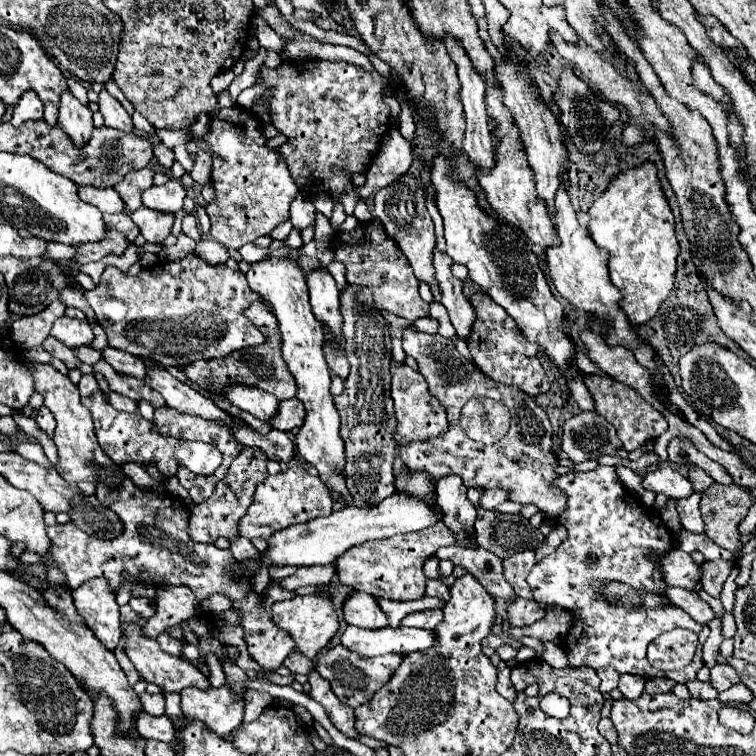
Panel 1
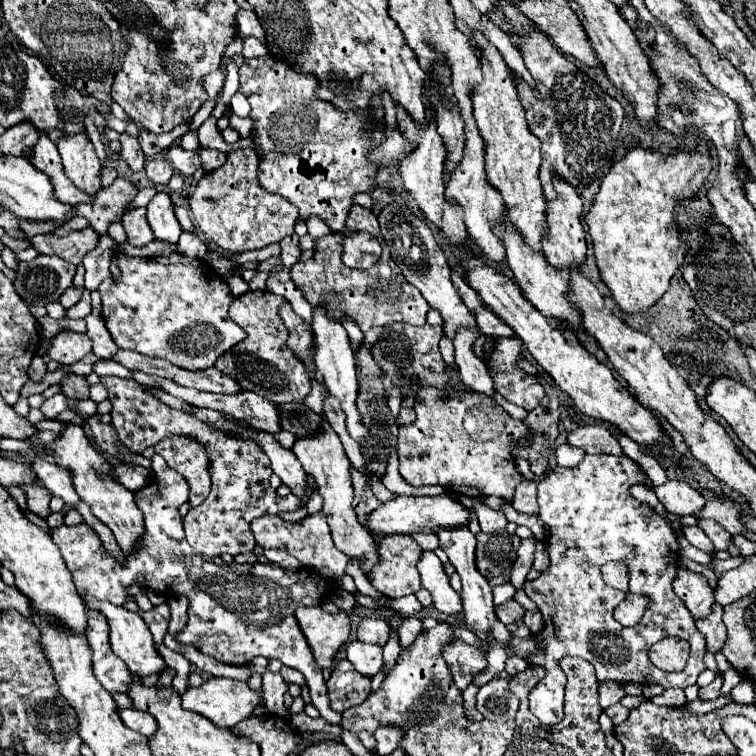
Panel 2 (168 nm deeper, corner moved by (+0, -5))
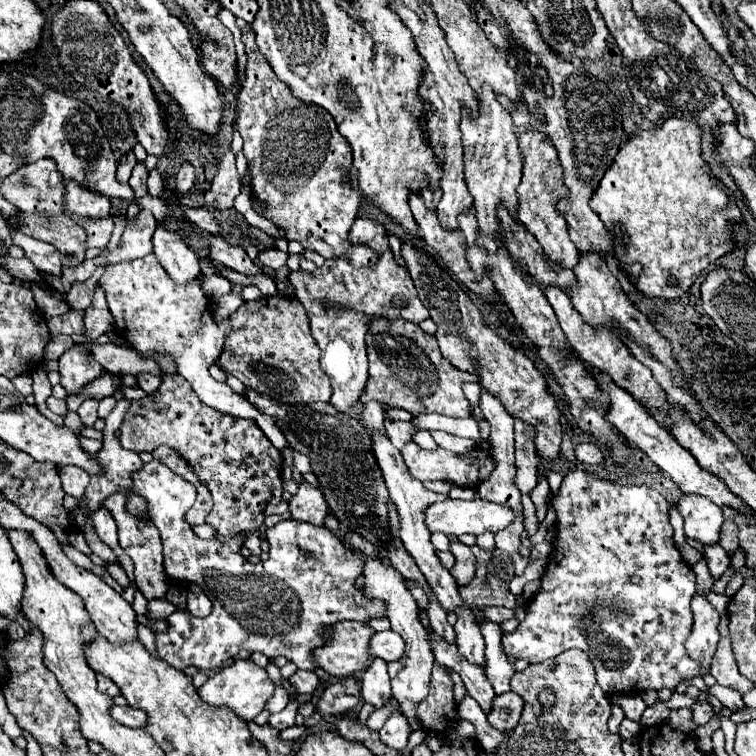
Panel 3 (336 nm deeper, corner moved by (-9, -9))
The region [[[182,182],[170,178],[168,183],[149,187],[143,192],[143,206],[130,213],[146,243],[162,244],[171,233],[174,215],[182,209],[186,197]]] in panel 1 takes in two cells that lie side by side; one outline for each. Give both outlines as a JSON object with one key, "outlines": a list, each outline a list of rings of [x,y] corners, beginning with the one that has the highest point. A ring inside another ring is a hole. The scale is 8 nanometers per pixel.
{"outlines":[[[[170,178],[168,183],[146,189],[142,195],[142,203],[144,207],[154,211],[175,215],[183,207],[185,192],[180,180]]],[[[141,206],[130,217],[139,228],[146,243],[162,244],[171,233],[174,224],[174,215],[170,213],[161,213]]]]}

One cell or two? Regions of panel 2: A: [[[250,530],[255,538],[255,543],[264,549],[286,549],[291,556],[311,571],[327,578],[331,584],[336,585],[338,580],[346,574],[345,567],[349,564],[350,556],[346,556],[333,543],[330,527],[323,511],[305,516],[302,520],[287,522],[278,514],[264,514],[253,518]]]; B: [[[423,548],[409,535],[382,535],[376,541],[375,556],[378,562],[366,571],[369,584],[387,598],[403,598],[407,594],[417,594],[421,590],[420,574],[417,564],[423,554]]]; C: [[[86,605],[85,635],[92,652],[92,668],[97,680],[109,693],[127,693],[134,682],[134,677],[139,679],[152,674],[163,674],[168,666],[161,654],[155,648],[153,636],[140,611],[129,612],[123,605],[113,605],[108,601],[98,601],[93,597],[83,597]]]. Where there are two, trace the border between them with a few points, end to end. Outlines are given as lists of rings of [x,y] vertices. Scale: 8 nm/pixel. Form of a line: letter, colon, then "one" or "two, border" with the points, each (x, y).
A: one
B: one
C: two, border (86, 607), (97, 609), (106, 618), (109, 626), (108, 642), (110, 648), (134, 676)

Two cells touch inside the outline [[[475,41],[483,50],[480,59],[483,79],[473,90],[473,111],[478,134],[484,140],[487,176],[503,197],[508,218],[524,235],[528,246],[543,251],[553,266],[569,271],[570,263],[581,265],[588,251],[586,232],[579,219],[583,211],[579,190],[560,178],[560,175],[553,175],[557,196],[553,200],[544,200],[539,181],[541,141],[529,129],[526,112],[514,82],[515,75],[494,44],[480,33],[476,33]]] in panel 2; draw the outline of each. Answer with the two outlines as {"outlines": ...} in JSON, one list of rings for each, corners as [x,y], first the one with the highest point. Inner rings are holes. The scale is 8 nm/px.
{"outlines":[[[[476,33],[475,41],[483,50],[483,57],[480,59],[483,79],[473,90],[473,111],[478,134],[484,140],[487,176],[503,197],[508,218],[524,235],[528,246],[542,251],[545,206],[542,184],[539,181],[542,161],[540,137],[534,136],[529,129],[526,112],[514,82],[515,75],[499,50],[480,33]]],[[[553,175],[552,180],[557,196],[553,200],[544,200],[545,212],[541,246],[549,263],[559,269],[569,271],[570,263],[581,265],[586,259],[585,255],[588,251],[585,240],[586,232],[579,219],[579,216],[582,215],[583,203],[579,190],[573,187],[570,182],[560,178],[560,175]]]]}

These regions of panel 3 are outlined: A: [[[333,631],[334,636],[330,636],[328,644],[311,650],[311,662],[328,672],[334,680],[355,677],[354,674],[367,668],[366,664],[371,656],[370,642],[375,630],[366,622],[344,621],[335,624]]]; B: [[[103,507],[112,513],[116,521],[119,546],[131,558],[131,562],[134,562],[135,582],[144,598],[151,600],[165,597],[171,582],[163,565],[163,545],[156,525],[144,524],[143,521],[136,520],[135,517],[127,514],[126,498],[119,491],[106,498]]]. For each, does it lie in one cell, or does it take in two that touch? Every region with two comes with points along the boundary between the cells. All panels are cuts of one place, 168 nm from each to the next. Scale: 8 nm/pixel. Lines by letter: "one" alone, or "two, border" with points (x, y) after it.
A: one
B: one

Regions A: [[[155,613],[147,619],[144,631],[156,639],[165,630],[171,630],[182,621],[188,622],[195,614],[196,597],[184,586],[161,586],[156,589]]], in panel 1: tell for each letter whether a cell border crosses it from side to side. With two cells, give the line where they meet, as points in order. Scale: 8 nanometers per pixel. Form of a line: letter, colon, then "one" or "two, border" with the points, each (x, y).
A: one

